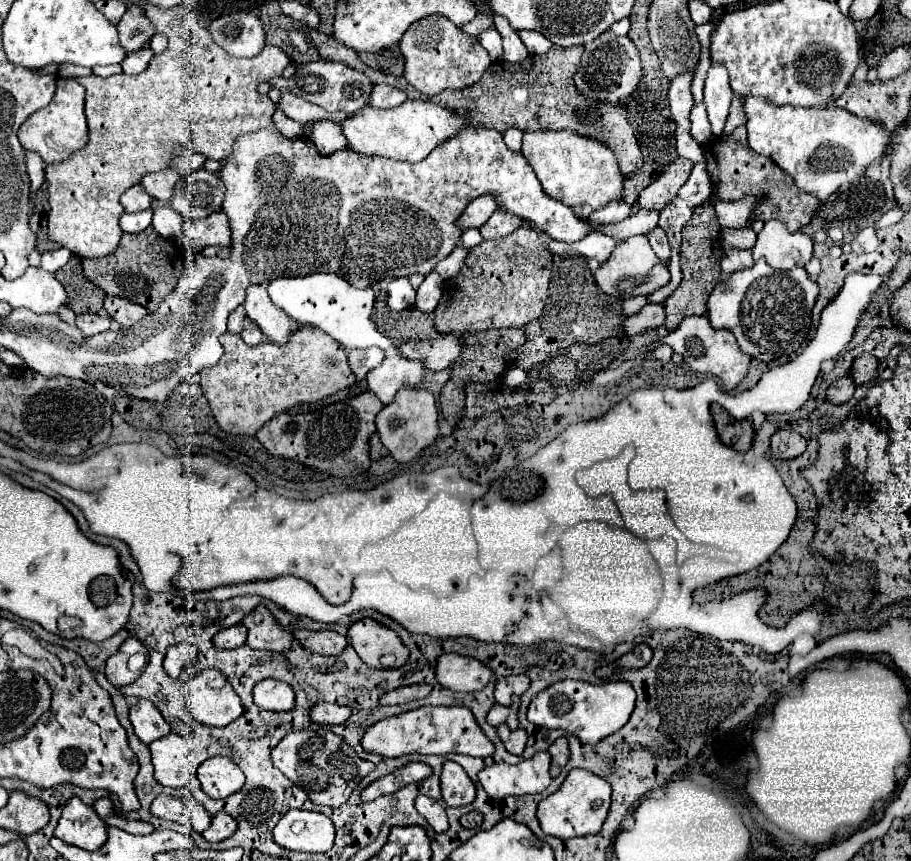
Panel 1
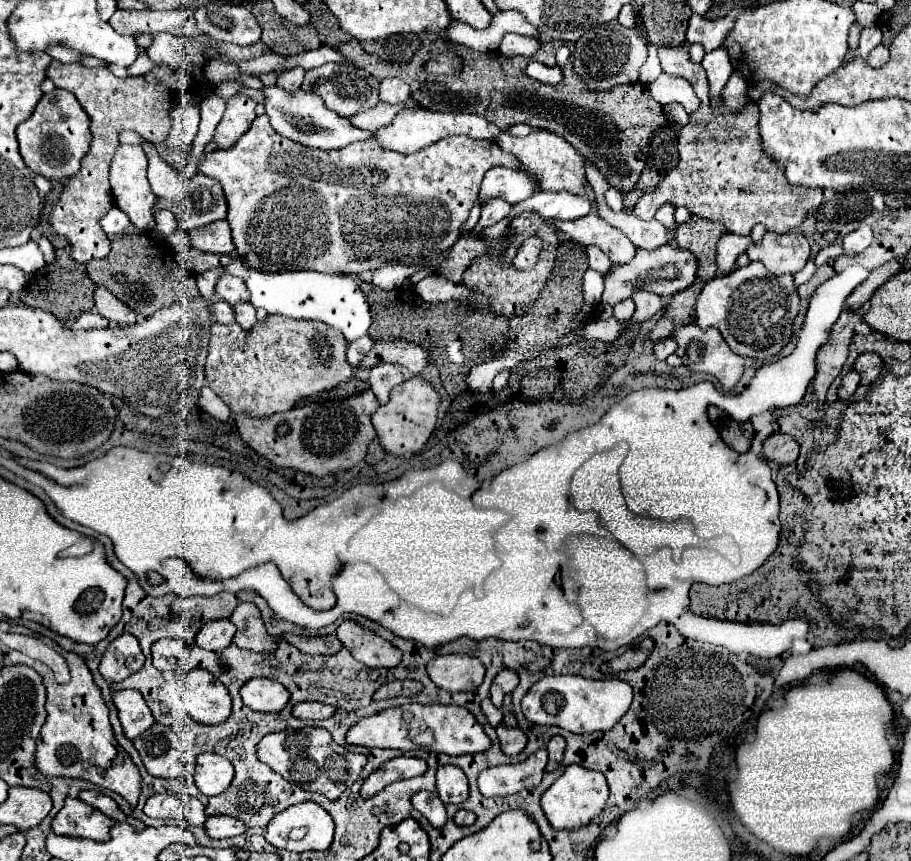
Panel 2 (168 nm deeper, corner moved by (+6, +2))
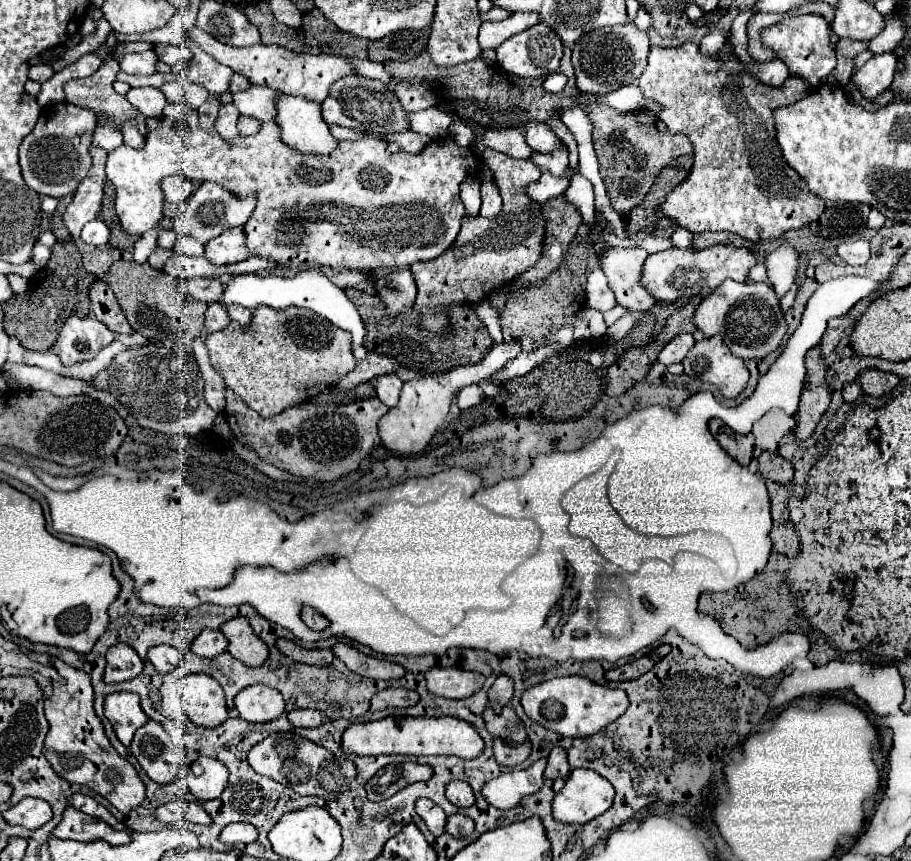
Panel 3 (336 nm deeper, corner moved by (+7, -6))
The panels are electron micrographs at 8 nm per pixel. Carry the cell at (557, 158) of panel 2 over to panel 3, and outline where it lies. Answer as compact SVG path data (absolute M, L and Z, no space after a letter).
M561 146L559 150L553 150L549 154L533 154L531 160L541 168L541 170L547 170L551 174L563 174L567 170L567 164L569 164L569 150L567 146Z

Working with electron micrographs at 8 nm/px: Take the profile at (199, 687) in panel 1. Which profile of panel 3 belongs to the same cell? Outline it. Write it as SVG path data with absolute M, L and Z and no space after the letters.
M189 674L181 678L181 704L191 722L203 728L215 728L229 718L225 692L209 674Z

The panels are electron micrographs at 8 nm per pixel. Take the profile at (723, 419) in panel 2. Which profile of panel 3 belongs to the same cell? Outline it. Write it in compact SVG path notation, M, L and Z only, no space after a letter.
M711 420L709 430L715 436L715 440L721 444L721 448L741 466L749 466L753 456L753 434L737 434L721 420Z

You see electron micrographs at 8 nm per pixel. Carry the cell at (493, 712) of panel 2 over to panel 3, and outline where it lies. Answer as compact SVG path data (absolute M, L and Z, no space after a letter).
M491 708L485 710L485 722L491 736L503 738L507 744L521 744L525 740L525 728L519 722L513 708L503 708L501 714L495 714Z

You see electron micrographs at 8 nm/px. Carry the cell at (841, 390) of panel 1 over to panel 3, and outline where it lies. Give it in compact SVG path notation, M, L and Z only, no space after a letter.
M857 382L843 386L843 400L845 402L855 402L859 396L861 396L861 386Z

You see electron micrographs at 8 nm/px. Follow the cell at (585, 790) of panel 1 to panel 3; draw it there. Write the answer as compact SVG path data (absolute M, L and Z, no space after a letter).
M577 768L553 800L553 816L565 824L585 824L613 804L615 790L607 778L593 770Z

